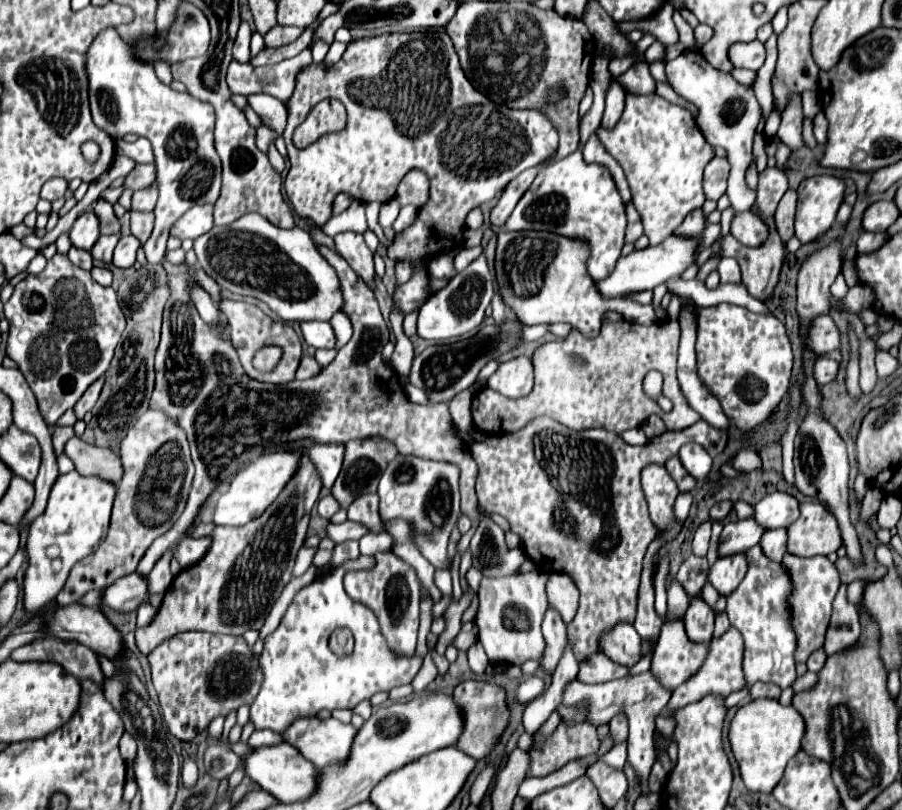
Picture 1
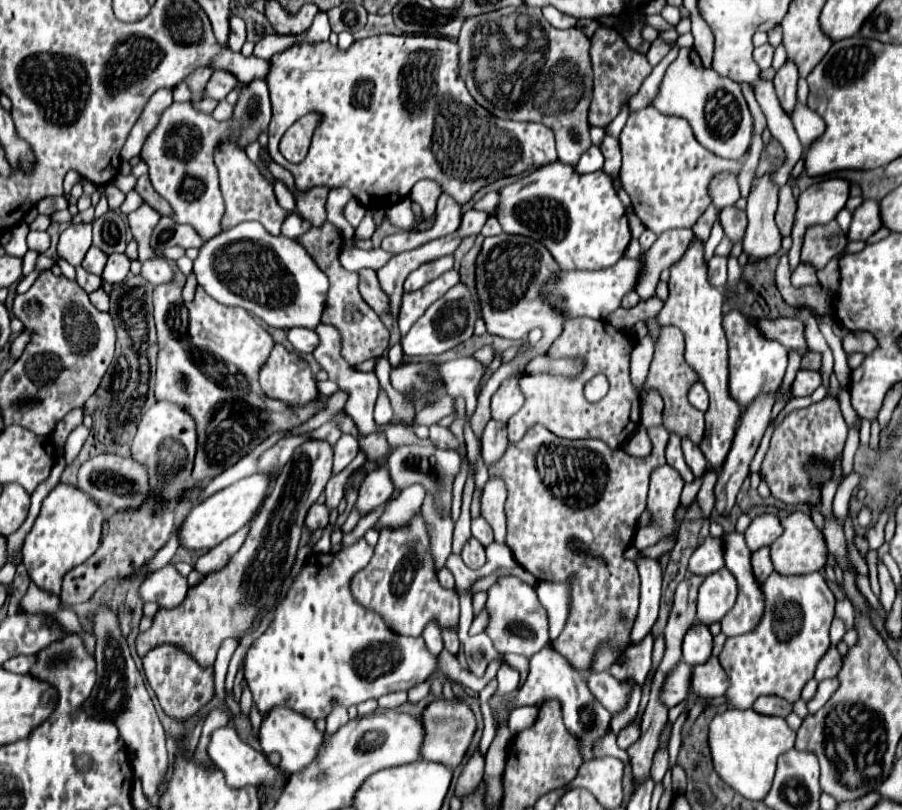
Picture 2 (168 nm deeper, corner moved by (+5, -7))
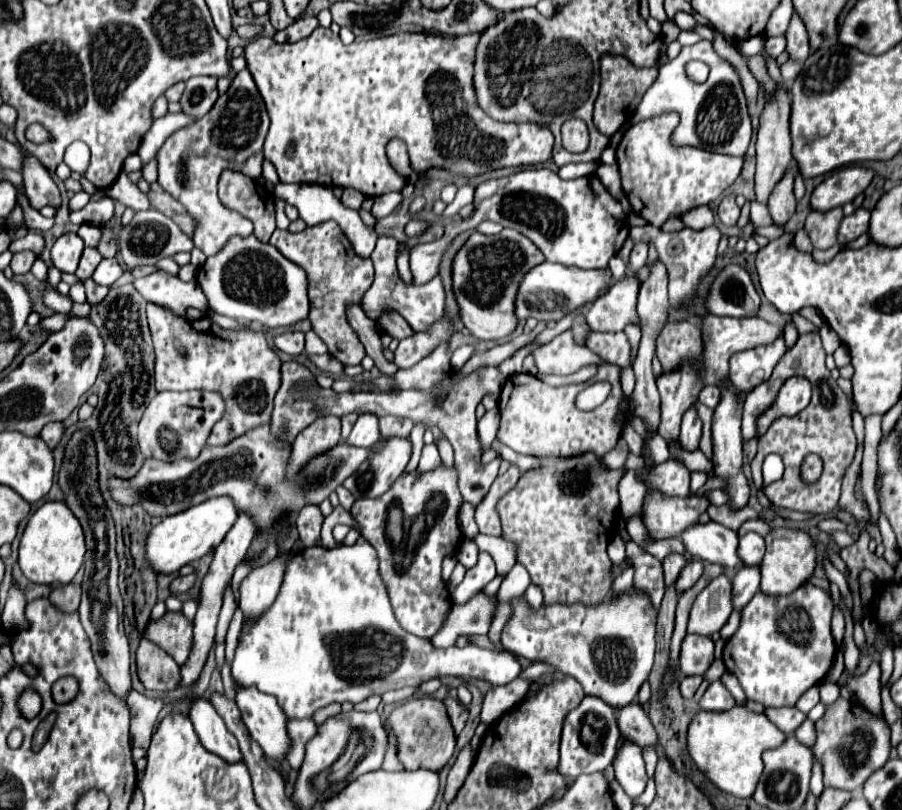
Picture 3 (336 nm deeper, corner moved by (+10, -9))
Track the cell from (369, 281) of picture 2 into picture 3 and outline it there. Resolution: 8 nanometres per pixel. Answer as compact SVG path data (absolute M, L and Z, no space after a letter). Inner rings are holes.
M385 313L383 317L379 317L379 323L385 327L385 331L393 337L393 339L397 339L397 341L401 341L401 339L405 339L405 337L409 337L409 335L413 335L415 331L409 327L409 323L405 323L405 319L399 315L399 313Z

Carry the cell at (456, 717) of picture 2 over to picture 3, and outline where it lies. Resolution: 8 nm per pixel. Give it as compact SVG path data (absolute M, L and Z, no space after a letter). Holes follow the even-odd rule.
M421 697L421 699L409 699L407 703L395 707L391 715L383 723L387 735L393 733L397 737L397 755L399 761L405 765L405 769L429 769L429 771L441 771L443 765L451 759L455 751L455 733L451 727L451 721L447 717L443 701Z

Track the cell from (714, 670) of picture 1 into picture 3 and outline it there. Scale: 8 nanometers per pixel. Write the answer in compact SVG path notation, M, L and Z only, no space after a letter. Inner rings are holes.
M809 583L801 585L795 593L783 597L771 597L759 591L741 611L739 629L725 643L723 661L727 671L737 675L741 687L745 689L751 701L759 701L765 707L793 707L809 687L819 685L827 677L833 665L837 647L831 635L831 613L833 613L833 601L829 593Z

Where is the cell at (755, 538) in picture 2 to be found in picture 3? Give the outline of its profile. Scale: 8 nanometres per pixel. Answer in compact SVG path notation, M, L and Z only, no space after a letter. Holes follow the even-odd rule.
M747 533L739 539L739 559L743 565L759 565L765 555L765 541L757 533Z

